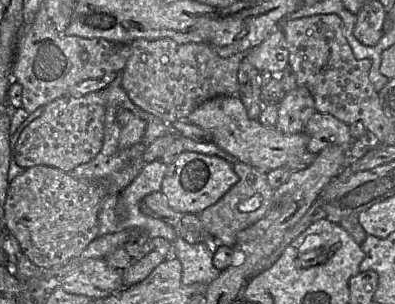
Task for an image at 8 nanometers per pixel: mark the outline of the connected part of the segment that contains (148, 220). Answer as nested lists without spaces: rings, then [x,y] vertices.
[[[160,160],[146,163],[136,178],[119,195],[108,195],[98,213],[98,236],[131,230],[139,232],[137,234],[137,242],[140,245],[142,241],[156,237],[165,238],[169,242],[173,242],[177,237],[174,228],[162,220],[146,216],[140,209],[141,202],[145,196],[161,191],[167,169],[168,165]]]

